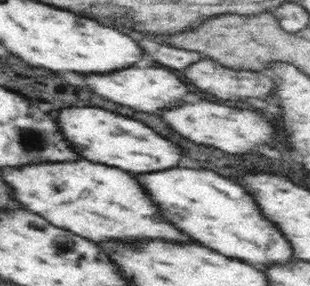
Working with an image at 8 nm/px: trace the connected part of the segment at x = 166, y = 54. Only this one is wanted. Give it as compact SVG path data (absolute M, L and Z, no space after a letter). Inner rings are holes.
M142 40L138 44L144 50L144 54L150 56L156 64L166 66L166 68L174 68L174 70L184 70L190 64L196 64L196 62L200 62L204 58L202 54L197 52L178 50L178 48L156 44L156 42L148 42L148 40Z

